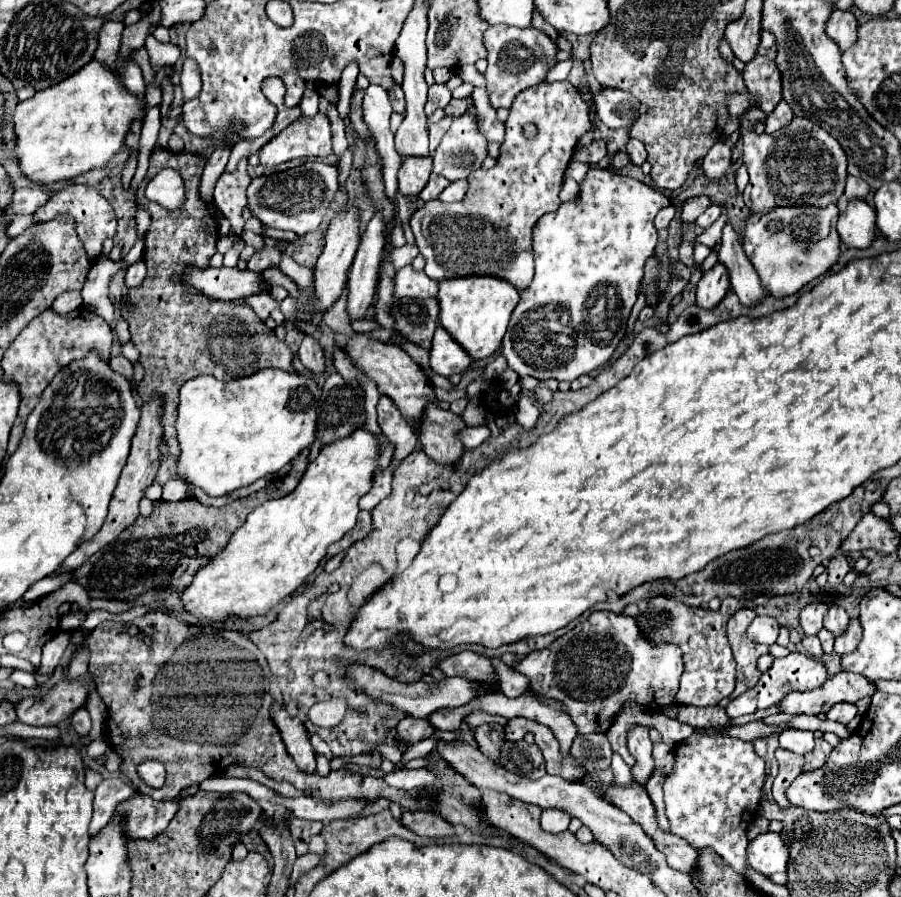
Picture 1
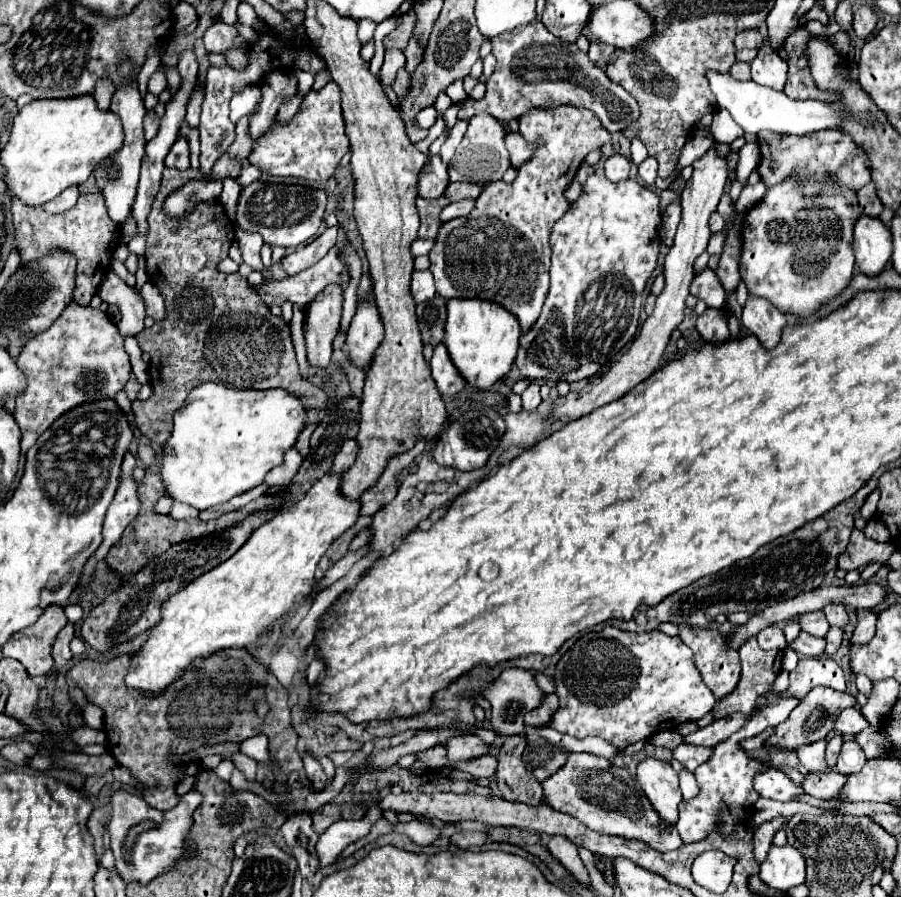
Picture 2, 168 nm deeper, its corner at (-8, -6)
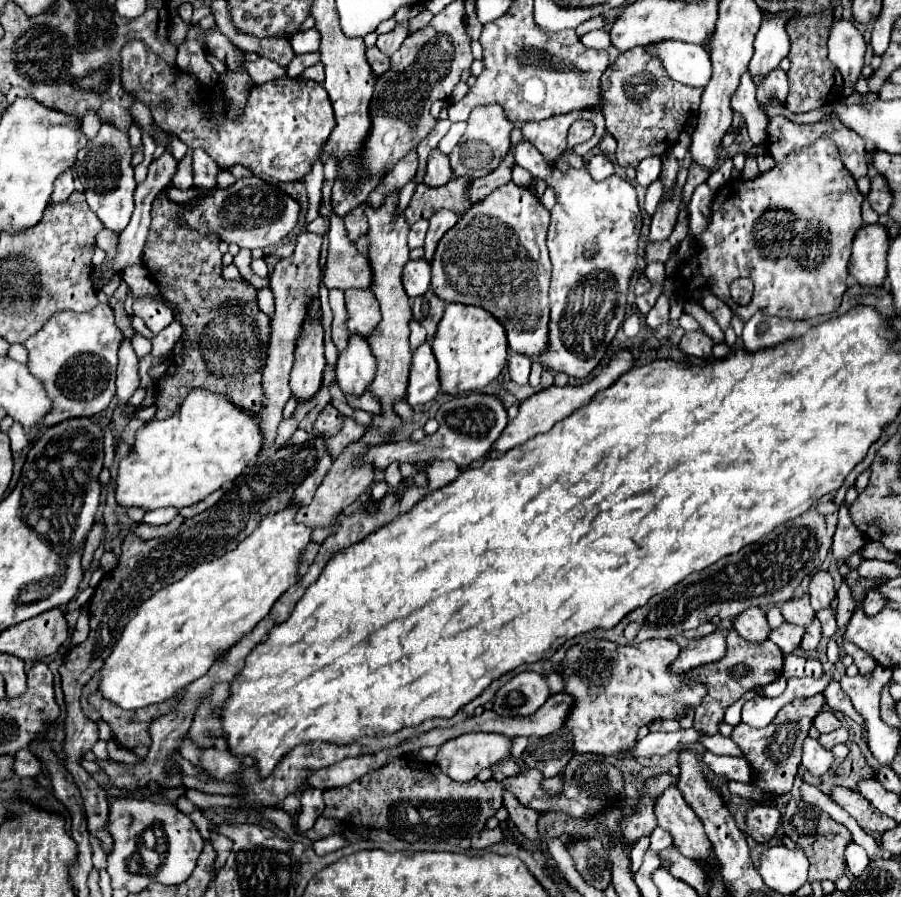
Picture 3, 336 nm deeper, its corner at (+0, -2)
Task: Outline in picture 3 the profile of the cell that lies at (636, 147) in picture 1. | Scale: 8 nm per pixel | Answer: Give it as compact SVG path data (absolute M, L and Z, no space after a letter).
M647 157L637 165L637 183L643 187L649 187L661 173L661 159L659 157Z

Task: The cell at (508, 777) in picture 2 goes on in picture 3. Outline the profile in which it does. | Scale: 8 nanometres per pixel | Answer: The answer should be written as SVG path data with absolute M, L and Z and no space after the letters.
M503 791L503 807L509 811L509 817L511 821L519 827L519 831L531 839L533 843L539 843L541 837L537 833L537 819L539 819L539 813L525 807L523 803L519 803L519 799L511 793L511 791Z

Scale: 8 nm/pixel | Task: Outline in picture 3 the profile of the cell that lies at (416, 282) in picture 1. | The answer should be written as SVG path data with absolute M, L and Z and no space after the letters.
M425 259L419 261L407 261L403 269L403 287L409 297L419 297L429 291L431 283L431 267L425 263Z

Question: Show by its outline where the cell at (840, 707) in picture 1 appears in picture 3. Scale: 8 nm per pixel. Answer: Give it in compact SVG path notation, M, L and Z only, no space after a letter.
M823 711L823 713L819 713L815 717L815 723L813 725L819 729L819 733L831 733L831 731L835 731L835 729L841 727L841 721L835 717L835 713Z

